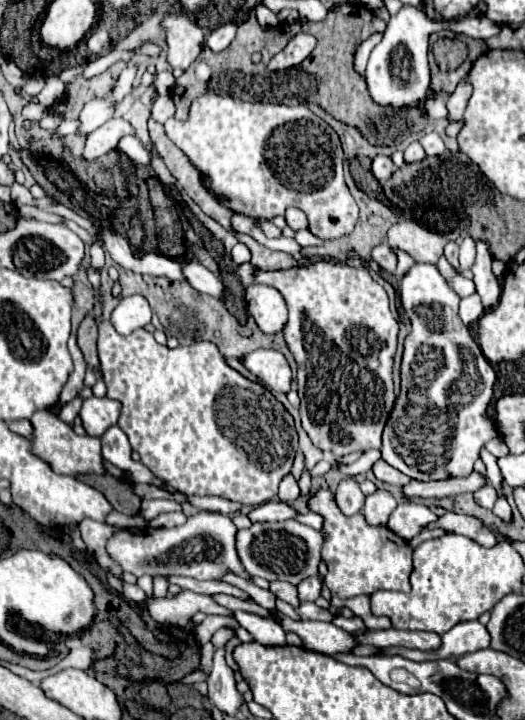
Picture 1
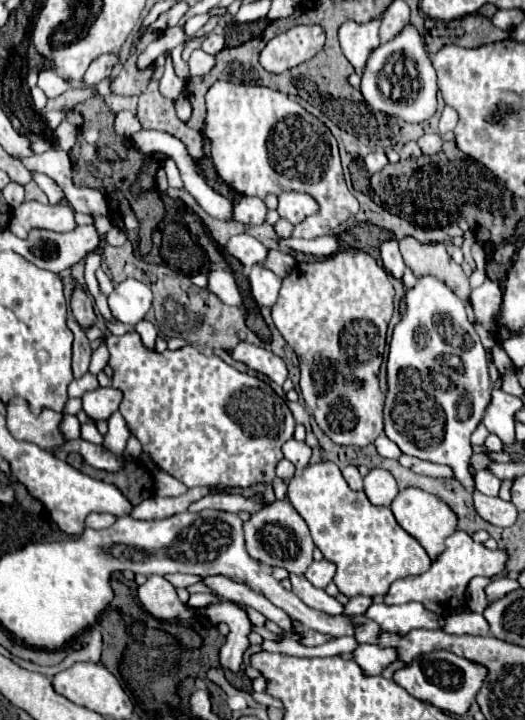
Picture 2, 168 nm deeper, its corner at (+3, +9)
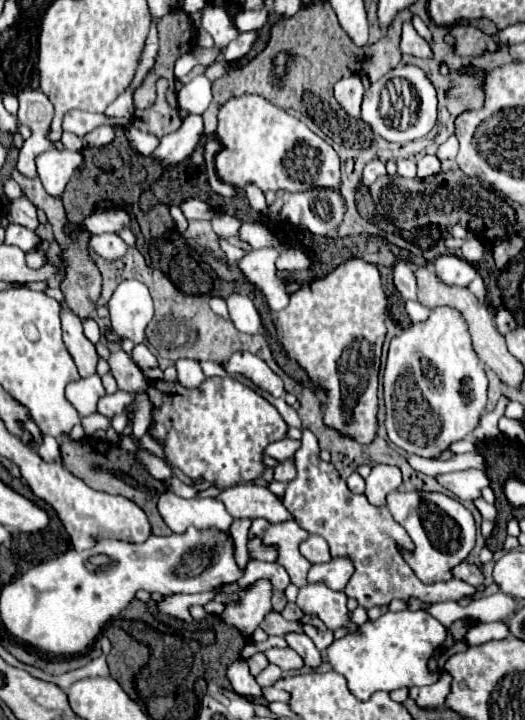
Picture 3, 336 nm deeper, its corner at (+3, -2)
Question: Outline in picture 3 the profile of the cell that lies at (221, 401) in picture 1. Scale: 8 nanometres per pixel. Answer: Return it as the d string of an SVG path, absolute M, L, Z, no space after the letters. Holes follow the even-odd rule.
M123 350L109 354L107 362L119 390L149 392L153 404L149 436L163 446L167 462L177 466L189 478L203 476L217 488L247 484L261 478L265 468L261 462L263 448L285 438L287 434L287 424L279 416L277 408L235 378L207 378L199 388L187 390L179 384L167 384L163 380L147 384L139 366Z

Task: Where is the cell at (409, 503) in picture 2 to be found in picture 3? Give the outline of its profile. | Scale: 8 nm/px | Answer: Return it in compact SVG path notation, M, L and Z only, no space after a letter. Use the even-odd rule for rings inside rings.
M391 492L387 496L387 508L395 522L399 522L409 538L413 540L413 550L403 550L405 562L411 566L411 570L417 574L417 578L423 584L435 584L435 582L447 582L453 578L453 568L465 562L469 552L475 546L475 520L473 514L455 498L441 494L441 492Z

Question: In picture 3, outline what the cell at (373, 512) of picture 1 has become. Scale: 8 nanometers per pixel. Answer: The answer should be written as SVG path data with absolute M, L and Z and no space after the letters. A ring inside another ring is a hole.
M377 464L371 474L367 476L367 488L365 488L365 496L367 500L371 500L371 504L375 506L383 506L385 504L385 496L393 490L399 488L401 484L401 470L397 466L389 466L389 464Z

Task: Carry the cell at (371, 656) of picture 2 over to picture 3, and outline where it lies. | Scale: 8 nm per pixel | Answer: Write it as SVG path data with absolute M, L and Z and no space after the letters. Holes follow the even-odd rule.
M403 610L387 612L377 620L367 620L357 626L355 632L333 640L325 648L325 656L333 670L345 676L347 686L353 696L359 700L369 700L377 690L397 690L433 684L441 678L441 670L429 670L427 662L431 660L435 648L447 638L445 626L433 618L427 610Z

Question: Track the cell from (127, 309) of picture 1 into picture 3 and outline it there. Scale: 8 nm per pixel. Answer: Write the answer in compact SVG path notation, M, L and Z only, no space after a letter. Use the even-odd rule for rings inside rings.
M123 280L109 300L109 312L115 332L132 340L134 344L141 344L145 338L145 328L153 318L153 300L147 286L137 280Z

